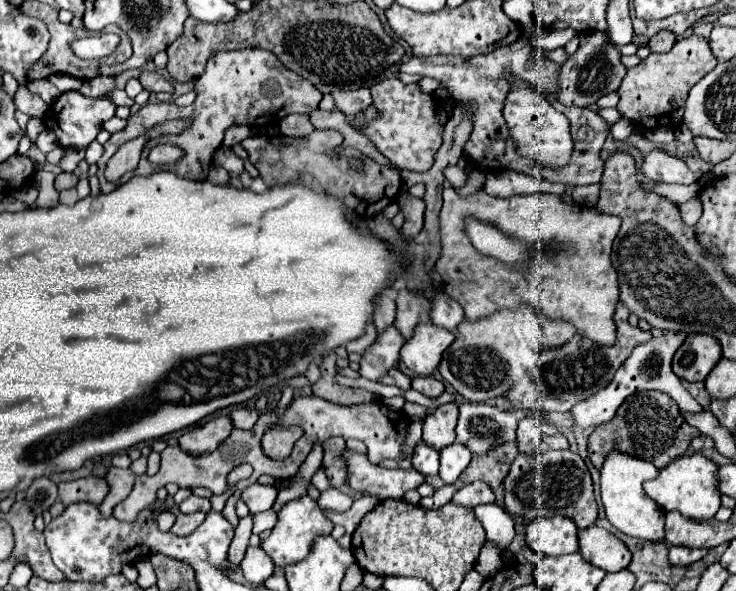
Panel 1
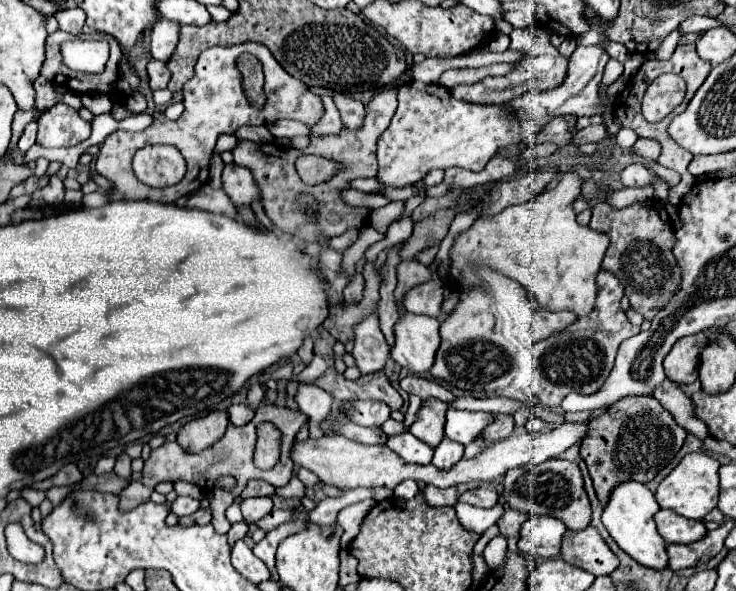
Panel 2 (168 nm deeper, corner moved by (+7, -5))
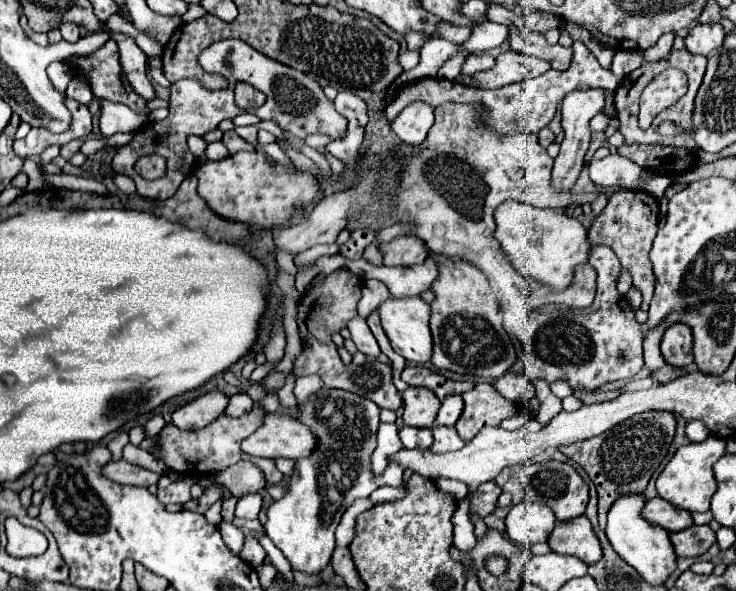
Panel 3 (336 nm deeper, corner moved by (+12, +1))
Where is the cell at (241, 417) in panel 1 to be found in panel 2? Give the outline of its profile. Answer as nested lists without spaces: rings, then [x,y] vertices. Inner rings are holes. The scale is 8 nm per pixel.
[[[233,404],[229,408],[229,420],[235,426],[245,426],[247,422],[253,420],[253,408],[247,404]]]

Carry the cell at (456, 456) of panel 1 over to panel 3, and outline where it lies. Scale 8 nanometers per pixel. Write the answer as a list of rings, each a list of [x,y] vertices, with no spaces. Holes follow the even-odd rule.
[[[434,426],[434,444],[432,444],[432,452],[434,454],[442,454],[442,452],[450,452],[450,450],[460,450],[464,446],[462,438],[458,436],[456,428],[448,428],[448,426]]]

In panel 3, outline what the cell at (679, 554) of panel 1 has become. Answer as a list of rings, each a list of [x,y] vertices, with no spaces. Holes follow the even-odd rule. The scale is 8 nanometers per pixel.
[[[692,524],[688,530],[670,534],[674,552],[678,558],[688,558],[690,554],[704,554],[712,544],[716,544],[716,534],[710,526]]]

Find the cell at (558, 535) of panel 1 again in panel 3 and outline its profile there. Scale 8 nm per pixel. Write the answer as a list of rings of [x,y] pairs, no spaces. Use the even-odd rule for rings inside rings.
[[[520,502],[510,508],[506,516],[506,530],[512,542],[520,546],[532,546],[536,542],[546,542],[554,530],[556,516],[548,506],[536,502]]]

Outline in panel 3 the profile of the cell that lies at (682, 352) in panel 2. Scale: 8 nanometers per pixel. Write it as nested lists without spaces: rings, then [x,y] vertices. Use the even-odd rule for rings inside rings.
[[[672,324],[666,328],[662,342],[660,342],[660,352],[666,360],[666,364],[674,368],[684,368],[692,364],[692,328],[686,324]]]

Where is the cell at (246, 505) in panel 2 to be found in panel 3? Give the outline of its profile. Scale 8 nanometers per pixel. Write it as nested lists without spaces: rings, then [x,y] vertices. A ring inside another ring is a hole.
[[[246,494],[246,496],[238,498],[236,516],[238,516],[238,518],[254,520],[254,518],[258,518],[260,508],[262,508],[262,496],[260,496],[260,494]]]

